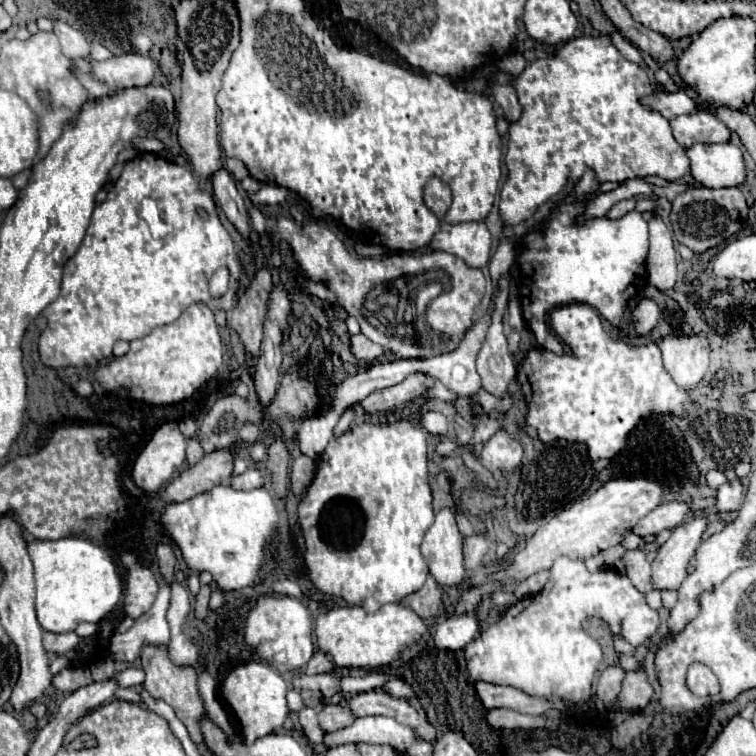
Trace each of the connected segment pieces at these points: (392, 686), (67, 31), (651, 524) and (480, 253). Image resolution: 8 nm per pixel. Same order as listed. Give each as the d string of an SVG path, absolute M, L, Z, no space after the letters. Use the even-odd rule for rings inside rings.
M390 679L390 681L386 681L386 683L382 685L382 689L384 689L388 695L392 695L392 697L404 697L404 699L416 697L414 689L412 689L410 685L406 685L402 679Z
M54 19L52 23L54 23L54 33L58 35L58 41L62 45L64 55L68 55L70 59L74 59L74 57L88 57L90 45L88 45L88 39L80 31L72 29L68 23L58 21L58 19Z
M686 501L662 503L654 511L650 511L644 519L638 521L638 525L634 527L634 533L648 535L648 533L660 533L664 529L674 529L684 521L688 511L690 511L690 503Z
M472 221L472 223L458 223L448 225L444 223L440 233L432 239L432 249L452 253L460 259L464 259L470 267L484 267L490 261L490 233L484 221Z

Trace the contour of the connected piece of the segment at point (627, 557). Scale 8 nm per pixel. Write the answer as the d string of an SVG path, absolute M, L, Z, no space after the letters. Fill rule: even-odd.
M634 549L634 551L626 551L622 557L622 561L626 563L626 575L644 593L654 589L654 585L650 583L652 571L650 571L650 561L646 559L646 553L648 553L646 549Z

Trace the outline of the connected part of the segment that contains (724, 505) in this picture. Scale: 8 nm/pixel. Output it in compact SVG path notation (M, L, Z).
M732 479L732 481L728 481L728 483L718 487L718 491L716 491L716 499L718 499L716 507L722 513L736 511L742 505L742 497L744 497L744 485L742 485L742 481L740 479Z

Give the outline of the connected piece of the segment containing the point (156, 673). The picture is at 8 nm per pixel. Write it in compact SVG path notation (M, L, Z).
M146 645L140 653L140 659L142 659L142 669L146 673L146 679L144 679L144 689L156 697L156 699L164 699L166 703L172 705L172 709L176 711L176 717L186 725L190 737L194 743L202 743L202 733L200 733L200 725L198 725L198 719L206 715L204 707L202 707L202 701L198 697L198 673L194 667L180 667L176 665L170 657L168 657L168 651L166 647L162 645Z

